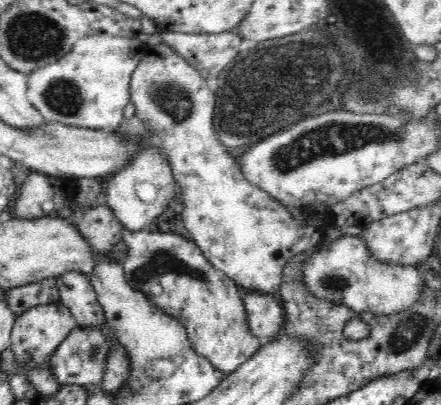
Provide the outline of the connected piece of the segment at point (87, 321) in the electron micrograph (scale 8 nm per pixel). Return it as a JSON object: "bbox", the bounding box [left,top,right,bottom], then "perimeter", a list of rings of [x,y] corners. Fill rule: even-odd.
{"bbox":[55,271,106,327],"perimeter":[[[67,271],[55,278],[59,291],[58,303],[67,307],[75,323],[82,327],[102,327],[106,314],[97,300],[90,278],[80,271]]]}

